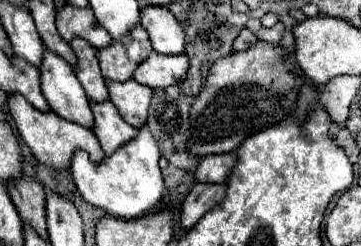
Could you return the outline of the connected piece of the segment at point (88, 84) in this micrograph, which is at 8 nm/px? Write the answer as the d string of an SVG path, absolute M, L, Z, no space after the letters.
M75 40L73 44L73 52L77 54L77 78L81 82L81 86L85 88L85 92L89 94L89 98L93 102L105 102L109 100L109 92L107 92L107 84L105 84L105 78L101 74L101 68L99 68L99 62L97 62L97 52L93 46L89 46L89 42L85 40Z

